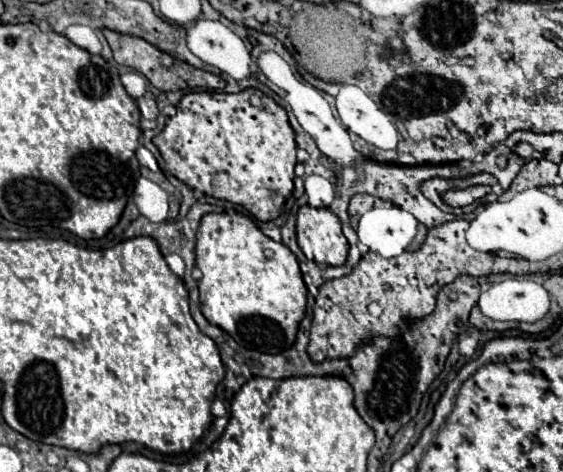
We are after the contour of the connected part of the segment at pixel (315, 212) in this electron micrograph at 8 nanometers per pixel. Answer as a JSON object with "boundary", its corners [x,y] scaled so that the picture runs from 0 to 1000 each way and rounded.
{"boundary":[[[538,434],[526,466],[528,513],[549,551],[577,561],[609,561],[620,515],[606,489],[606,472],[584,443],[556,443]]]}

